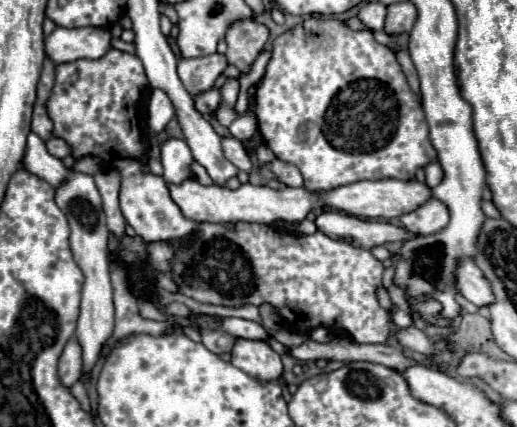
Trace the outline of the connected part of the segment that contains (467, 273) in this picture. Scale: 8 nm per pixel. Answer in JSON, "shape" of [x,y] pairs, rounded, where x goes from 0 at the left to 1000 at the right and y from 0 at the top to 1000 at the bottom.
{"shape":[[[917,609],[894,614],[894,623],[886,623],[886,679],[901,703],[917,707],[921,717],[948,717],[959,703],[948,656],[932,642]]]}

